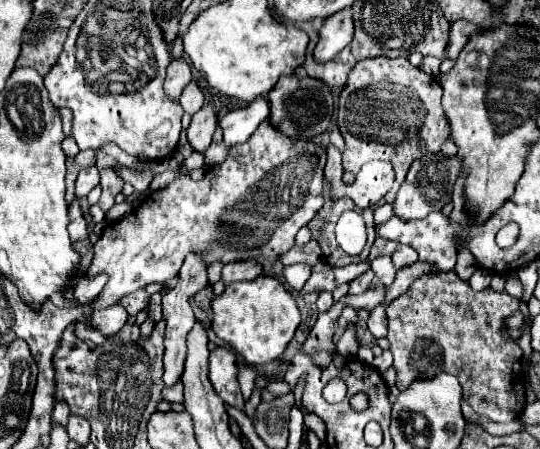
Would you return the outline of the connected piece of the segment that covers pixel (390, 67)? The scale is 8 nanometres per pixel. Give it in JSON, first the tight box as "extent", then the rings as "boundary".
{"extent":[337,57,451,199],"boundary":[[[373,57],[359,61],[351,69],[339,99],[337,123],[347,143],[342,153],[344,169],[357,174],[363,163],[371,159],[389,161],[397,175],[389,193],[389,199],[393,199],[407,175],[407,167],[411,167],[419,155],[439,151],[451,133],[441,107],[441,95],[439,81],[419,67],[413,67],[407,57]]]}

